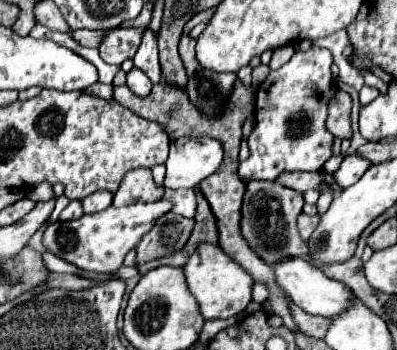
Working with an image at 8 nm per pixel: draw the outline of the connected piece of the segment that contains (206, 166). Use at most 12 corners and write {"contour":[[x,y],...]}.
{"contour":[[213,138],[171,142],[165,188],[195,188],[221,164]]}

